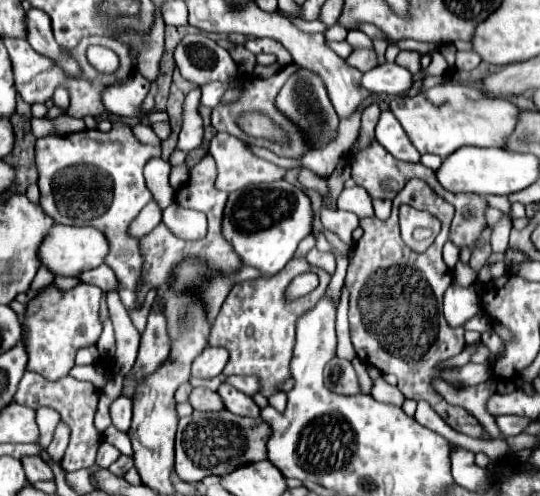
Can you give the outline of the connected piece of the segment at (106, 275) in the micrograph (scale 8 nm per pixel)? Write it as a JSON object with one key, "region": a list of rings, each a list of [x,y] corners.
{"region":[[[99,265],[99,267],[91,269],[91,271],[83,271],[83,273],[77,275],[77,279],[101,287],[105,293],[111,291],[111,289],[117,291],[117,277],[115,277],[115,273],[107,265]]]}

